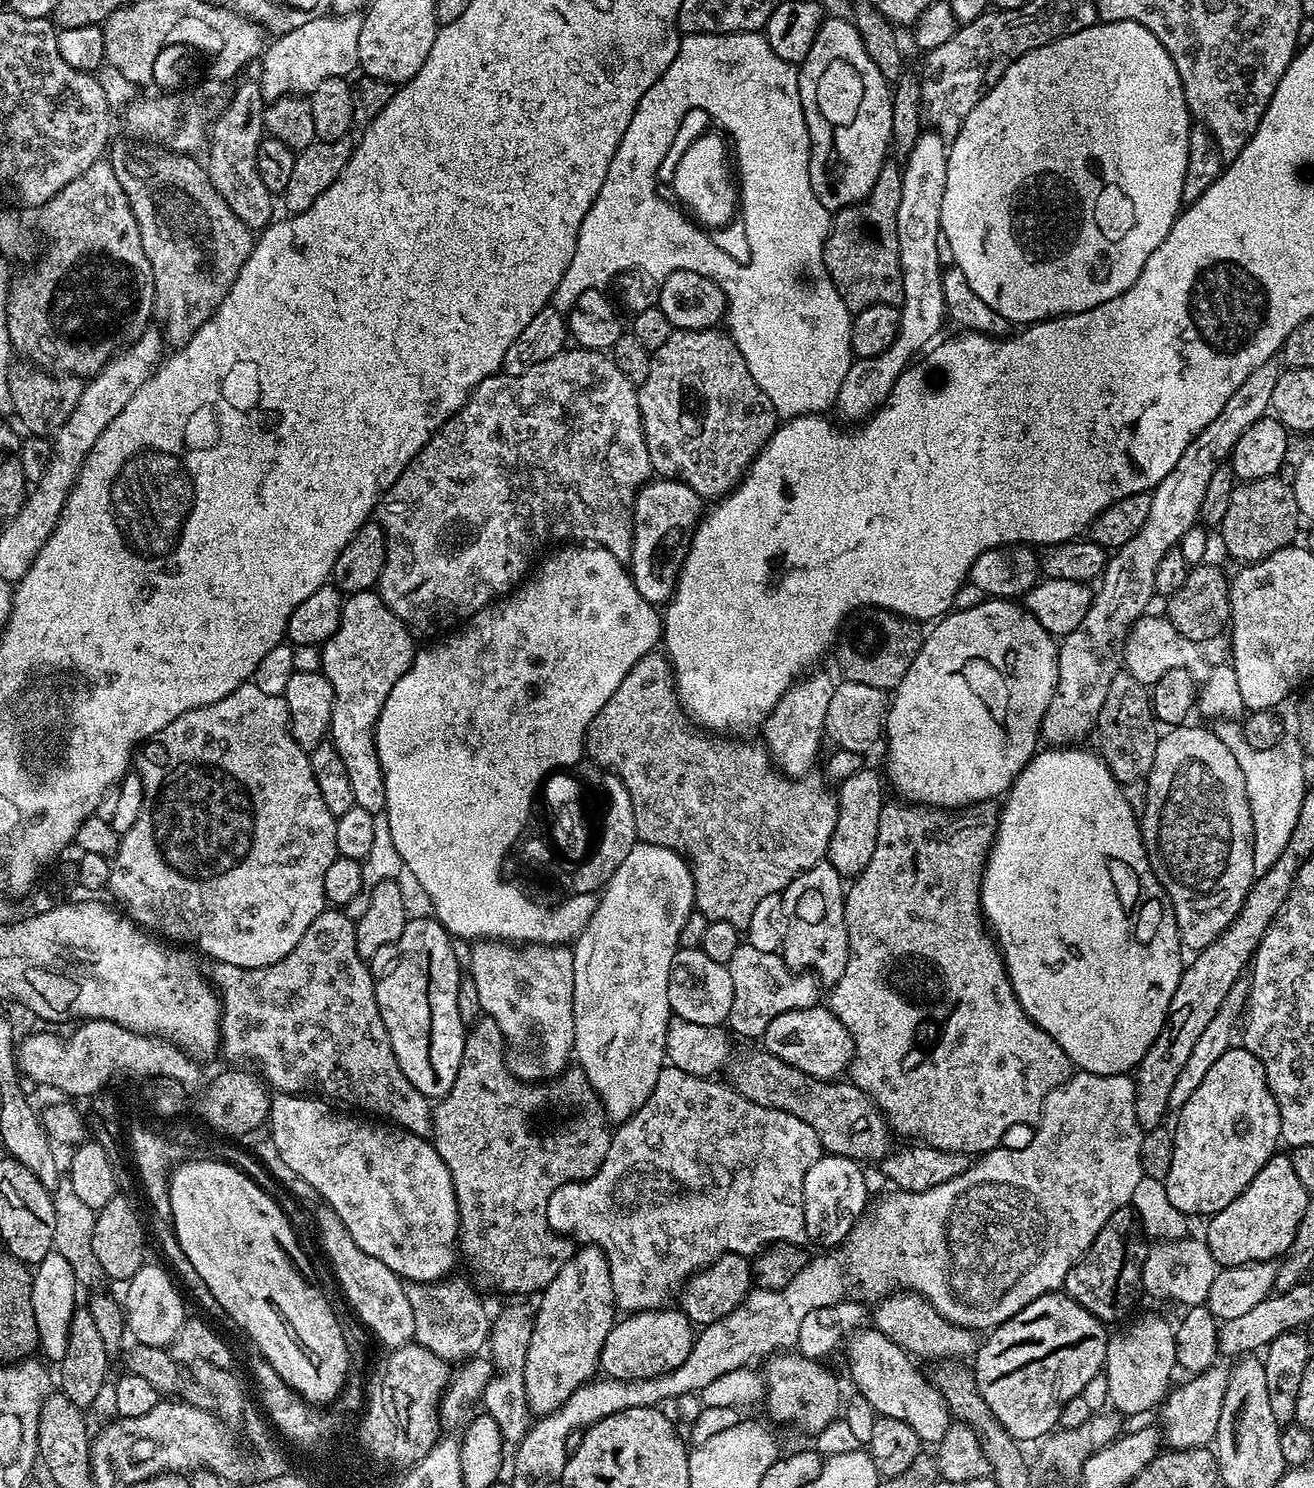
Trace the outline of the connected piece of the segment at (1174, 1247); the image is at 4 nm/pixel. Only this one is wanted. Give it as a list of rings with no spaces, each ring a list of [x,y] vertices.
[[[1183,1237],[1175,1241],[1159,1241],[1145,1253],[1141,1289],[1164,1300],[1174,1300],[1183,1307],[1203,1305],[1218,1271],[1218,1265],[1205,1241]]]

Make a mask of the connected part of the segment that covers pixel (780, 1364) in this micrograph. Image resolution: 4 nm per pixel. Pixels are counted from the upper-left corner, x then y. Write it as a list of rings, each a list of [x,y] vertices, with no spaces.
[[[796,1350],[777,1352],[763,1361],[762,1377],[768,1402],[768,1416],[780,1424],[797,1424],[810,1434],[817,1434],[842,1412],[840,1384],[819,1359],[804,1357]]]

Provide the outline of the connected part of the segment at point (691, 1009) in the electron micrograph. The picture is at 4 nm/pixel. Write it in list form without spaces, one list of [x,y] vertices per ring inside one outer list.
[[[681,947],[671,963],[667,997],[673,1015],[699,1025],[723,1025],[734,1000],[734,986],[727,965],[711,960],[699,947]]]

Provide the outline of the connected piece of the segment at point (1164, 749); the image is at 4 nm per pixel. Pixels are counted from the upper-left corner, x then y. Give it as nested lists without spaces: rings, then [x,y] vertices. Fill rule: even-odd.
[[[1172,726],[1167,729],[1168,732],[1159,737],[1156,741],[1156,753],[1154,754],[1154,766],[1150,770],[1146,781],[1148,793],[1144,796],[1144,812],[1139,817],[1140,833],[1144,839],[1146,846],[1146,854],[1150,866],[1154,870],[1154,874],[1158,878],[1160,885],[1166,890],[1166,894],[1172,903],[1174,910],[1174,918],[1178,926],[1178,934],[1180,935],[1181,945],[1185,949],[1199,950],[1210,946],[1210,942],[1214,942],[1226,929],[1230,926],[1230,922],[1238,914],[1238,910],[1242,906],[1242,902],[1246,898],[1246,894],[1252,889],[1252,882],[1257,877],[1256,862],[1256,835],[1254,834],[1254,822],[1252,821],[1252,811],[1250,810],[1250,802],[1246,798],[1246,778],[1242,778],[1242,768],[1238,766],[1238,760],[1234,758],[1234,754],[1230,754],[1230,746],[1226,746],[1226,742],[1222,742],[1222,738],[1218,738],[1215,734],[1210,734],[1204,728],[1188,728],[1189,726]]]

